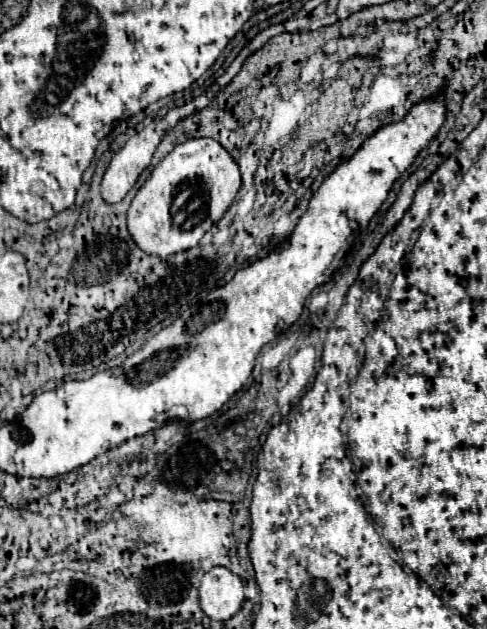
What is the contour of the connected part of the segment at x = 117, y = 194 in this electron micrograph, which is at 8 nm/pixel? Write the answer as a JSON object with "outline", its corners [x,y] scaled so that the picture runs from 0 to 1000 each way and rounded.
{"outline":[[[279,215],[230,250],[209,281],[209,316],[218,323],[242,323],[279,291],[283,278],[308,262],[312,246],[279,246]]]}

